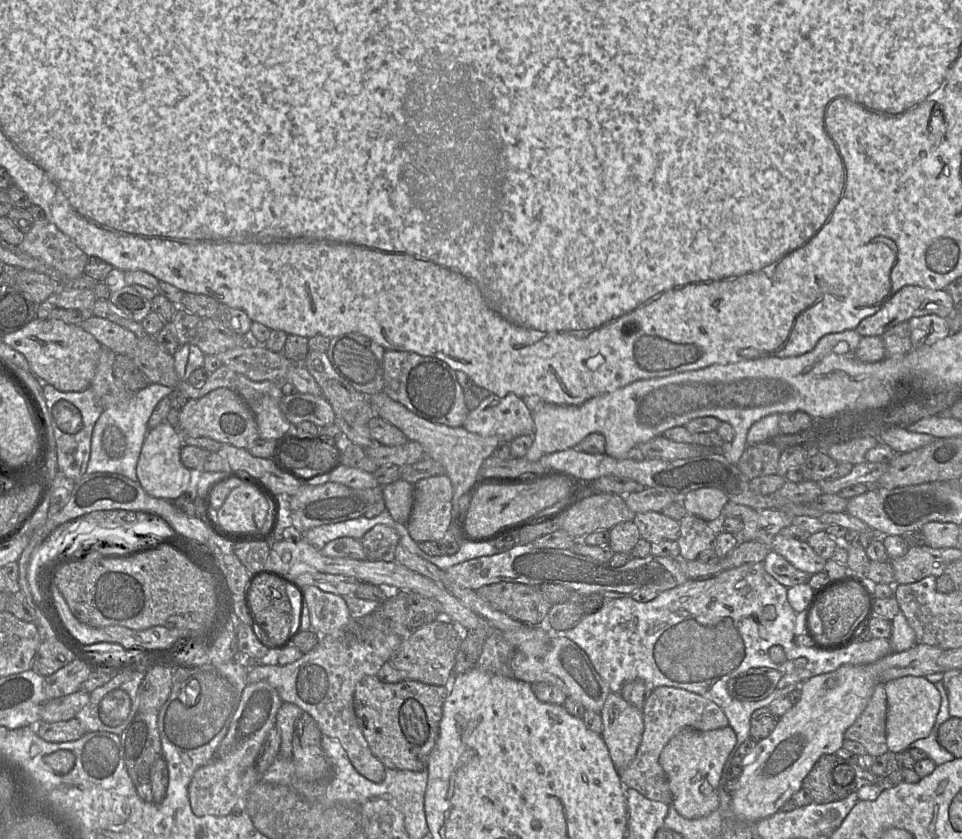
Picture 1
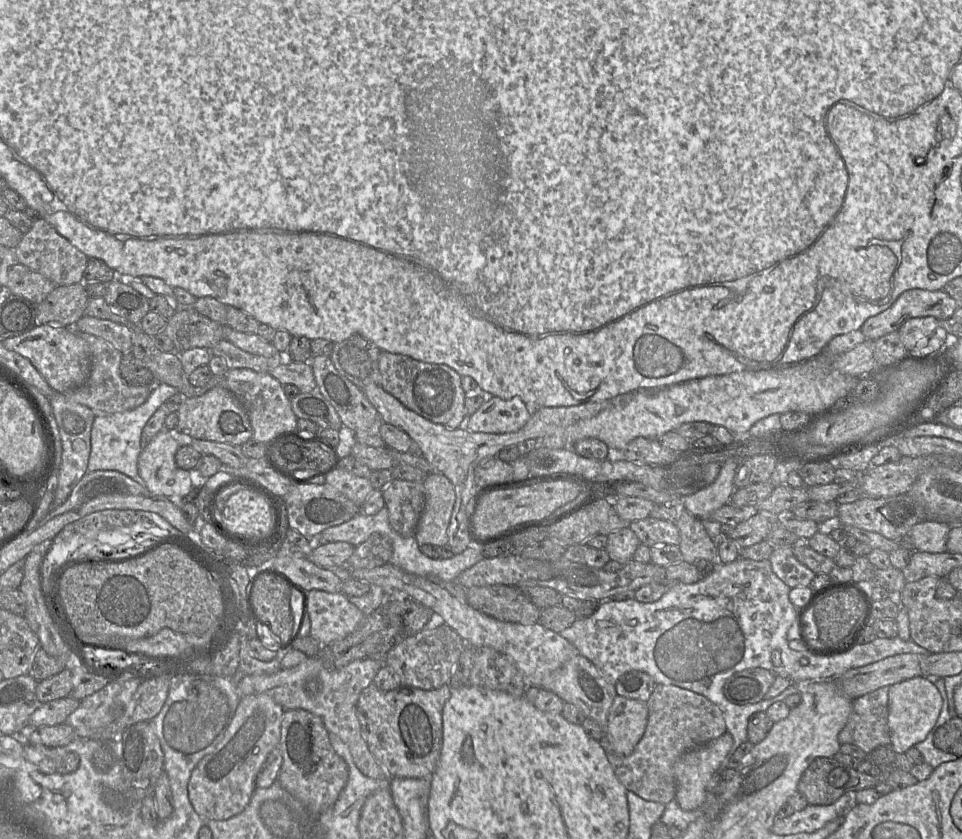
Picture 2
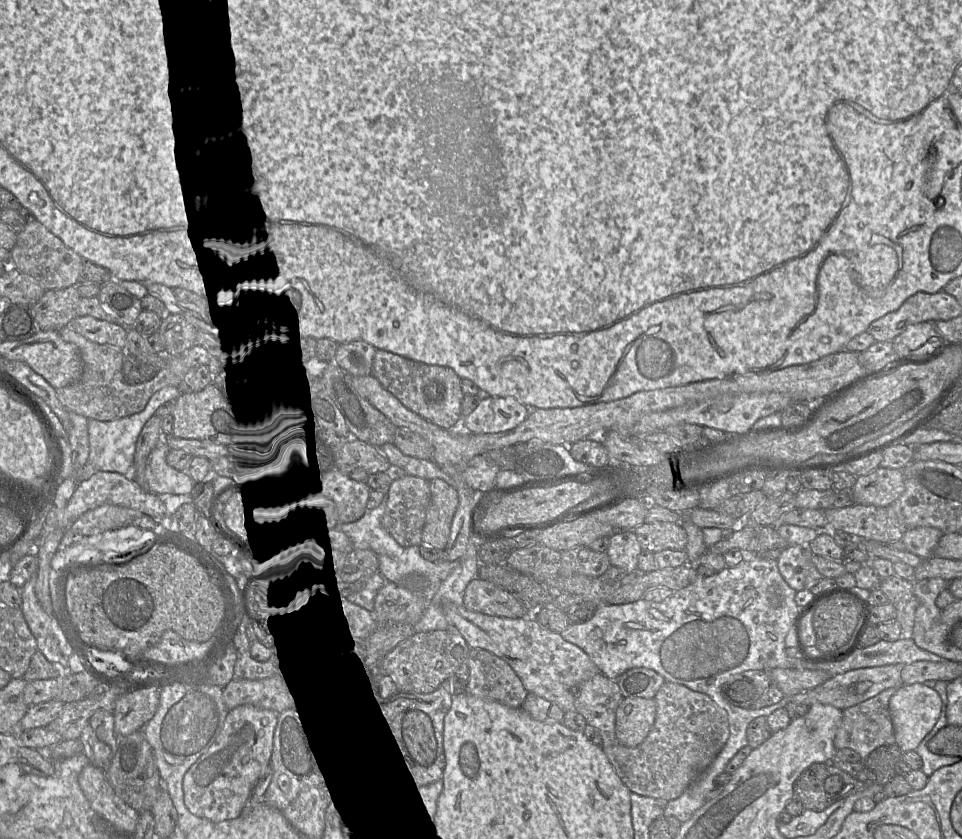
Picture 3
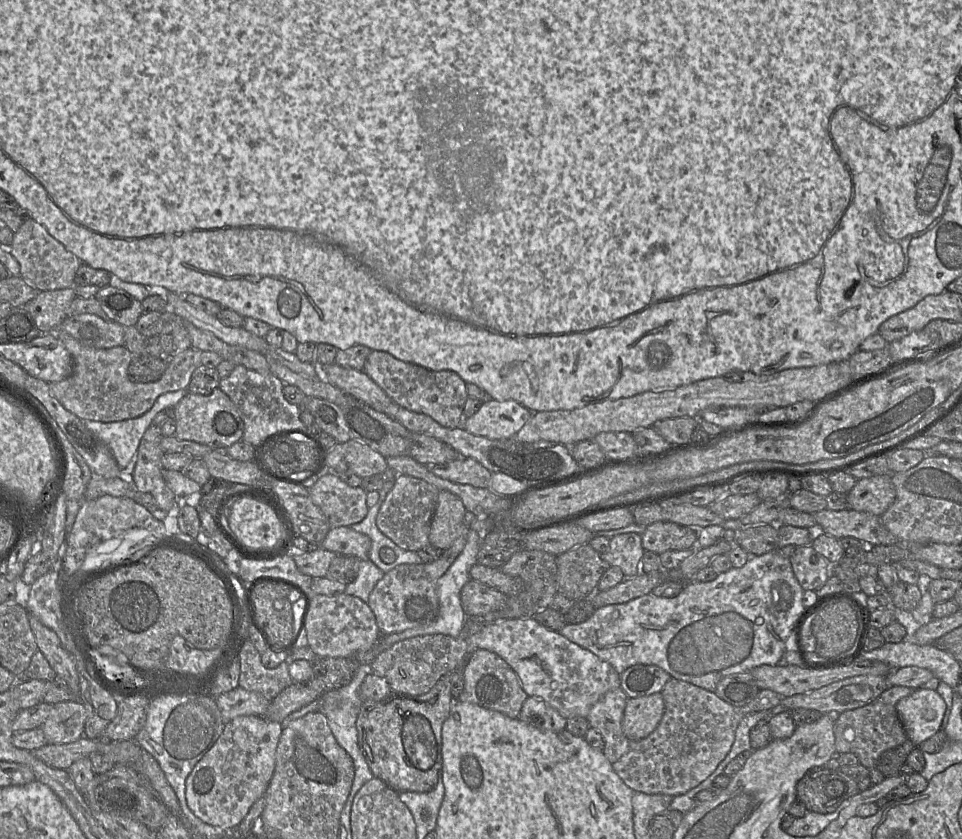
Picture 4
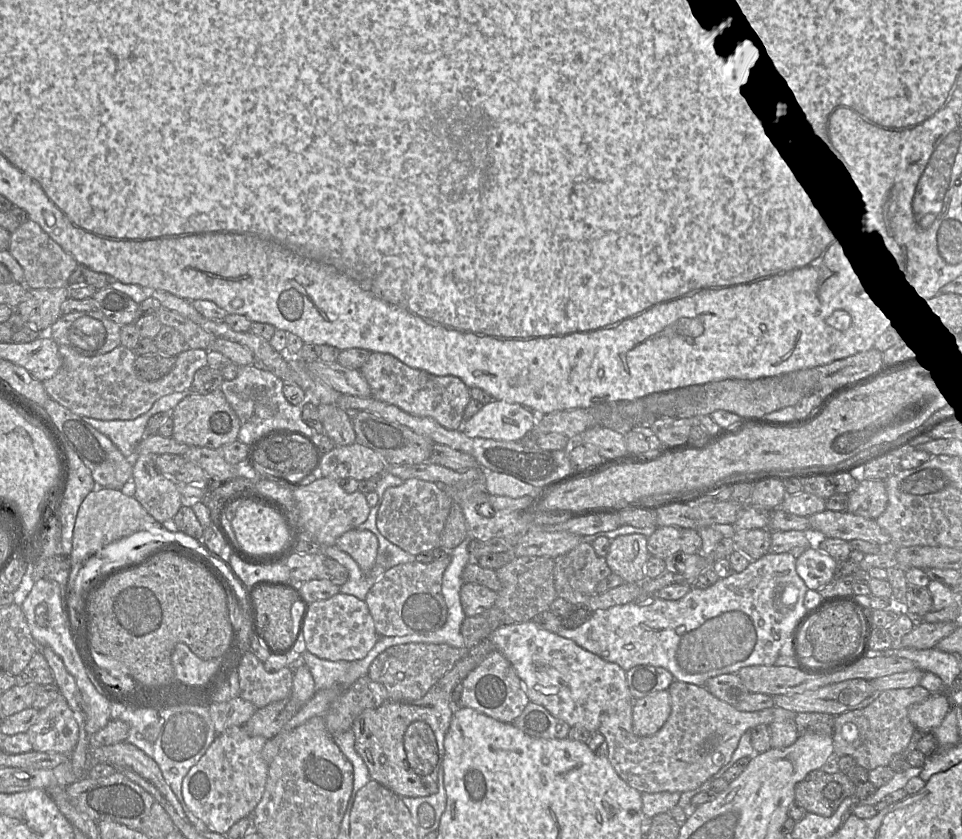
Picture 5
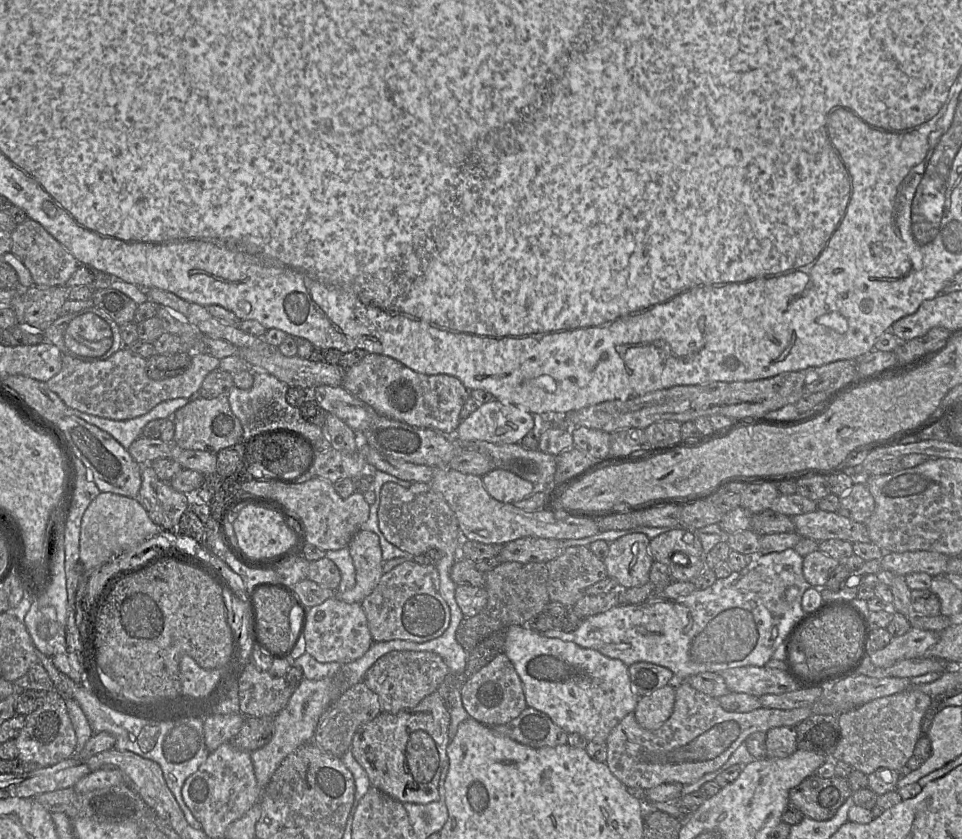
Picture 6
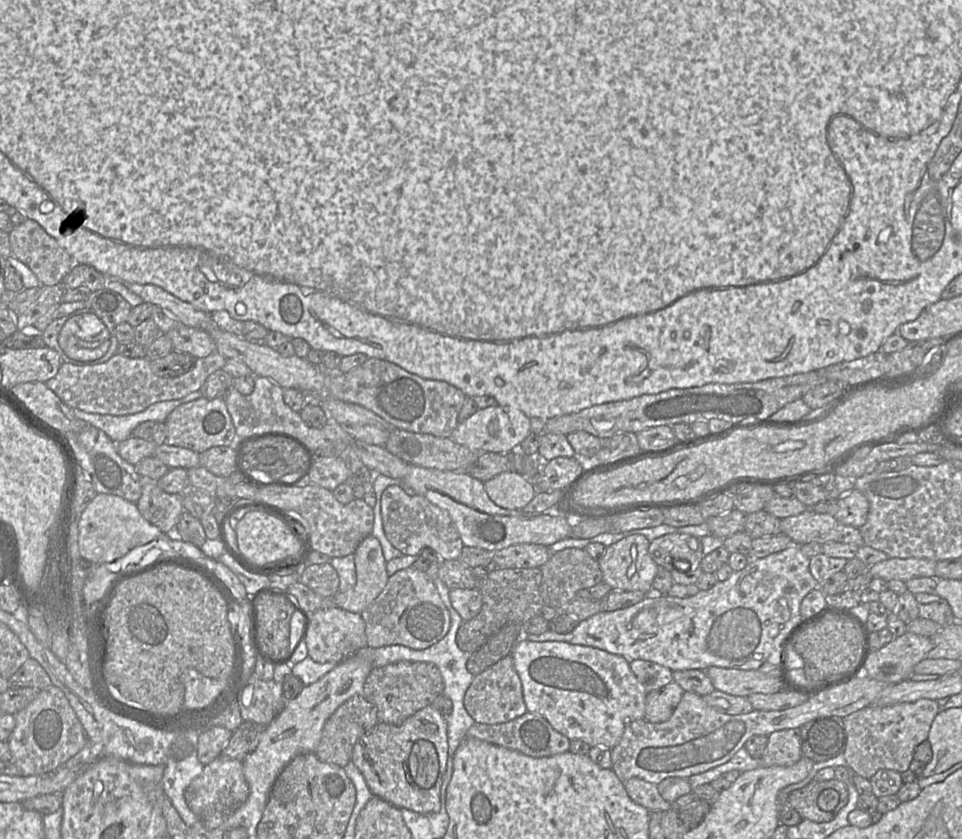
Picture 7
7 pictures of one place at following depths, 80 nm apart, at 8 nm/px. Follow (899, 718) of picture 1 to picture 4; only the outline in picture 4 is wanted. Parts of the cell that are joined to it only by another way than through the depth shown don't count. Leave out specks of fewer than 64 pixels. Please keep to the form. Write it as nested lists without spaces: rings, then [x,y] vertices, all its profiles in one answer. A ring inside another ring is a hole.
[[[920,687],[900,699],[896,710],[907,739],[918,747],[939,731],[946,704],[936,690]]]

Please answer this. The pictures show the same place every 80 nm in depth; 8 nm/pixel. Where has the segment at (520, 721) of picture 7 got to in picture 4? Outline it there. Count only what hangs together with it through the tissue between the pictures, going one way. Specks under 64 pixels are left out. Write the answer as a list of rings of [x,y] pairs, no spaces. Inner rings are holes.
[[[528,696],[517,717],[541,731],[559,732],[566,729],[567,719],[539,697]]]

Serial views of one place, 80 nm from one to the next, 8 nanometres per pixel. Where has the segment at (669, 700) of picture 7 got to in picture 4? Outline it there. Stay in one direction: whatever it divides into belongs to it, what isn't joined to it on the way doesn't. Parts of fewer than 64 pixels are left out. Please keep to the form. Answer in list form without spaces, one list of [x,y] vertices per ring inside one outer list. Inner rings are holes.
[[[660,692],[627,699],[622,719],[624,735],[639,741],[650,735],[661,721],[665,703]]]

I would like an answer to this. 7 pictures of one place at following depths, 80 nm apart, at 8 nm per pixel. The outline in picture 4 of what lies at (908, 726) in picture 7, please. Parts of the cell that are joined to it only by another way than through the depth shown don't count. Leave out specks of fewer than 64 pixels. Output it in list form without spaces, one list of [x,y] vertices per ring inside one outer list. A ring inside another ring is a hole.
[[[892,686],[869,704],[835,715],[833,731],[836,754],[853,753],[861,765],[867,769],[875,768],[882,753],[907,740],[907,735],[896,710],[896,704],[900,699],[910,695],[913,690],[915,689],[904,686]]]

